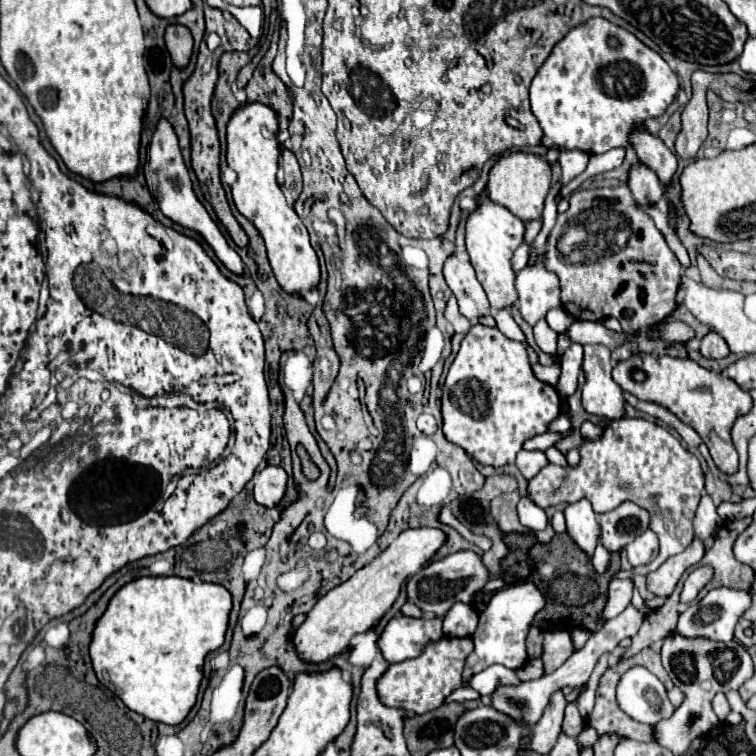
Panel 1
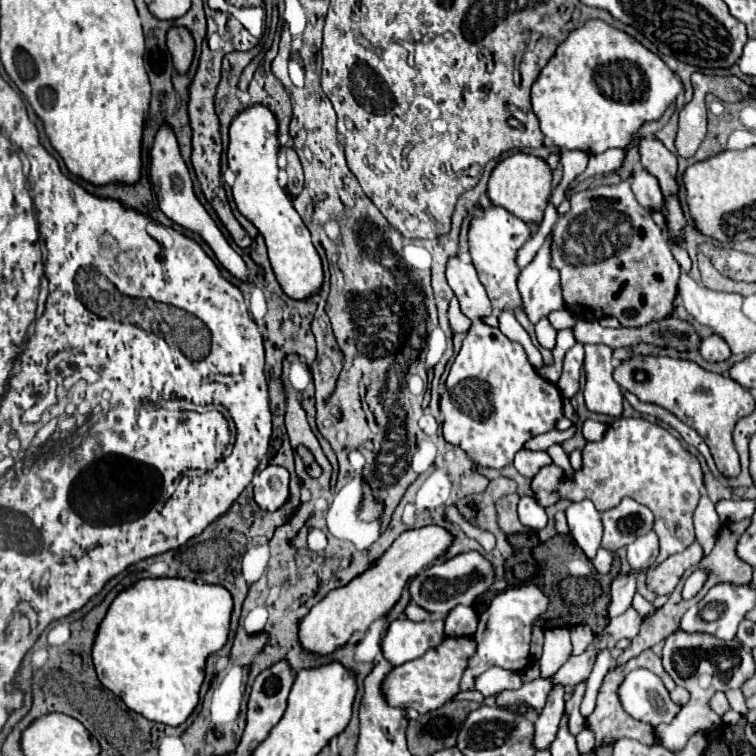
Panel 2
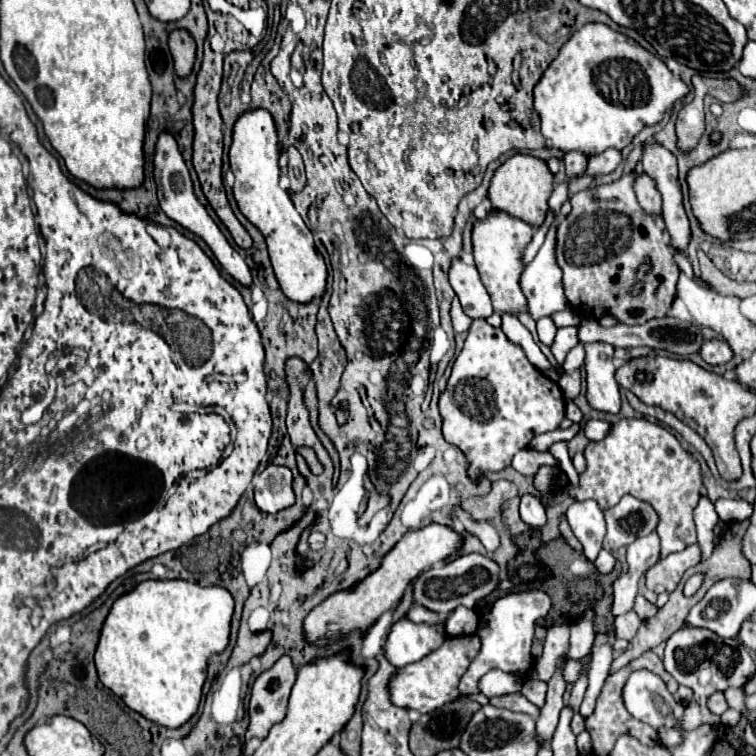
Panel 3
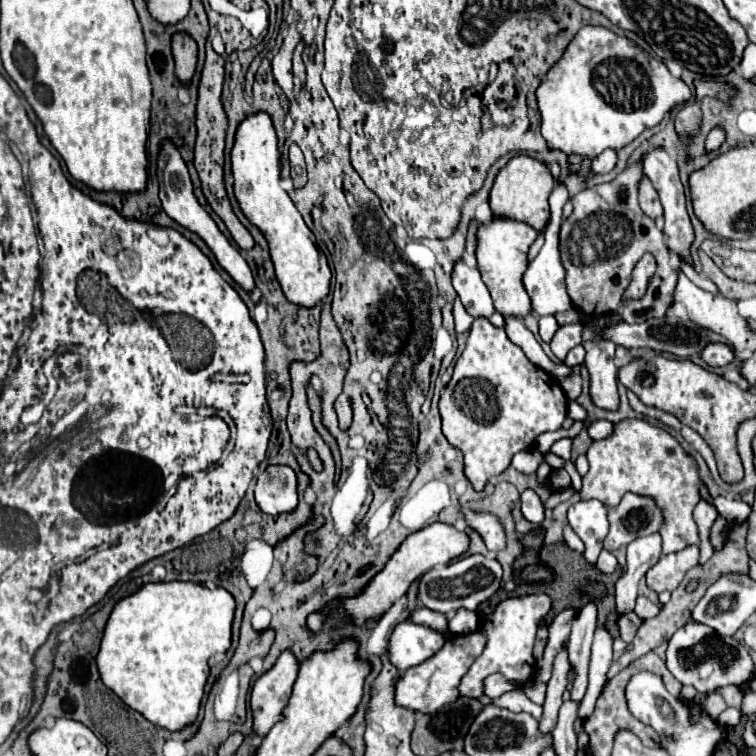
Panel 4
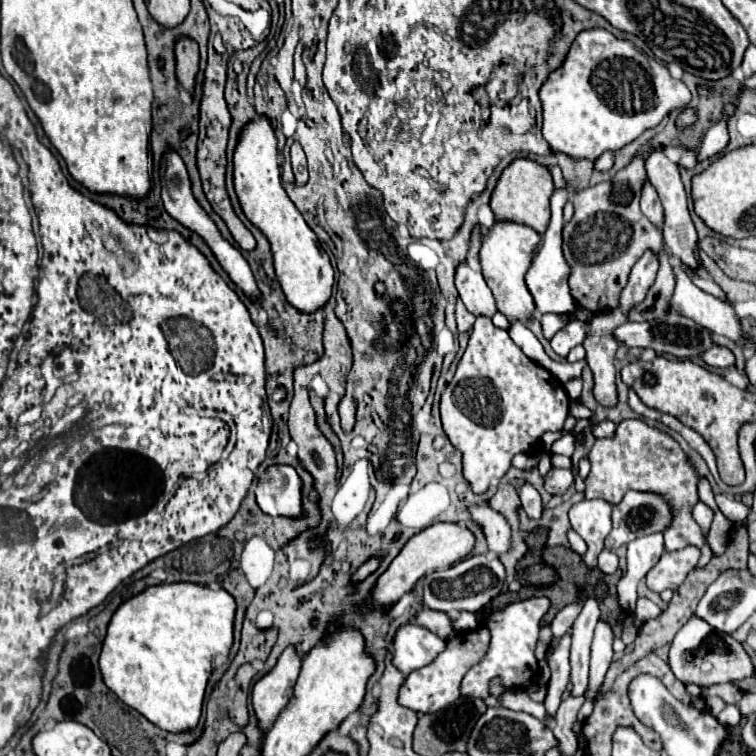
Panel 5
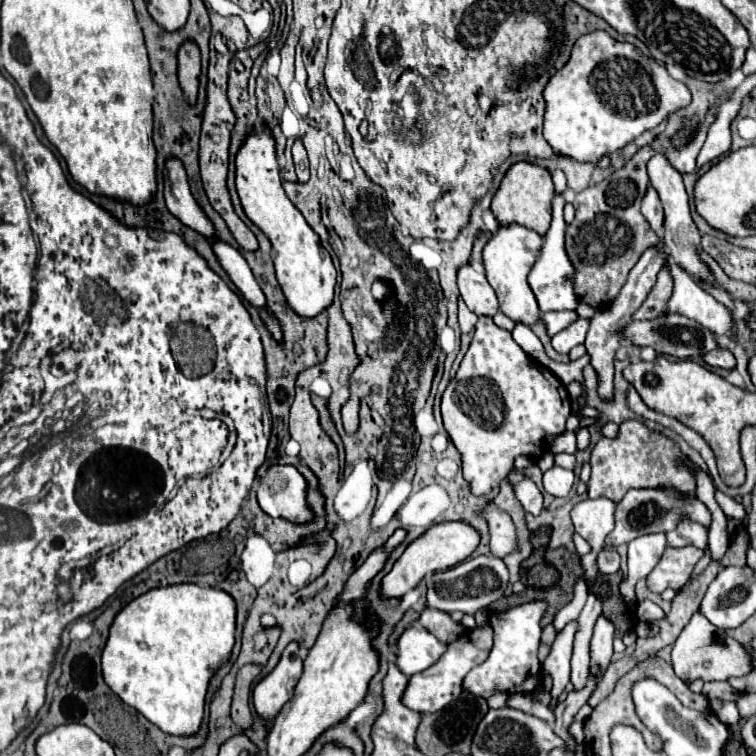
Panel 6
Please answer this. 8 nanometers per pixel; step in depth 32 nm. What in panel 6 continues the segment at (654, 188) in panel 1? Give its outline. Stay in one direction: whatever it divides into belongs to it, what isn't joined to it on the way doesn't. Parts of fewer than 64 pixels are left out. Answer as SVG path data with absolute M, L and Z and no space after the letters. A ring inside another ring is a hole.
M652 186L648 188L648 192L642 200L642 216L648 220L648 224L654 232L662 232L662 224L664 224L662 204L660 204L660 198Z

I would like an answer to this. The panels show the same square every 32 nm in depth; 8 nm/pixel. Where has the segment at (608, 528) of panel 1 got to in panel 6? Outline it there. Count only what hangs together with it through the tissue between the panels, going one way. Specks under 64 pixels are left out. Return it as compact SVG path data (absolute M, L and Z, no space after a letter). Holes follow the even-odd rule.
M636 488L630 490L616 508L616 528L606 536L606 544L618 546L652 532L670 532L682 518L690 518L702 526L710 524L710 510L696 496L680 496L674 488Z

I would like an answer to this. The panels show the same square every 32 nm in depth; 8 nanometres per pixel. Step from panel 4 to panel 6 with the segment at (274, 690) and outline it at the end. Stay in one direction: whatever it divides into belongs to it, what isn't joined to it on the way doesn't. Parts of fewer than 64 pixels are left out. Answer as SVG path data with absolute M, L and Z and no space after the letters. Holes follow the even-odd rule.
M290 642L278 662L278 666L262 678L254 688L254 708L264 720L272 720L282 706L294 696L294 686L302 674L304 658L298 642Z

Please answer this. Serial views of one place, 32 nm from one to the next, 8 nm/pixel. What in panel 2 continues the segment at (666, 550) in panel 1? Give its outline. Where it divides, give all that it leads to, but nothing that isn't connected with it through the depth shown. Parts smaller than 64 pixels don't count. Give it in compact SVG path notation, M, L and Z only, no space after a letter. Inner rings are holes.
M616 418L600 442L588 442L584 446L582 456L584 466L576 472L576 480L570 480L556 464L540 468L532 478L534 498L544 508L562 498L572 502L588 498L600 512L604 512L630 496L648 506L656 516L654 532L660 538L656 564L666 560L670 554L682 552L696 540L692 514L700 500L700 488L704 486L700 462L694 454L684 450L678 438L674 438L666 428L644 418Z

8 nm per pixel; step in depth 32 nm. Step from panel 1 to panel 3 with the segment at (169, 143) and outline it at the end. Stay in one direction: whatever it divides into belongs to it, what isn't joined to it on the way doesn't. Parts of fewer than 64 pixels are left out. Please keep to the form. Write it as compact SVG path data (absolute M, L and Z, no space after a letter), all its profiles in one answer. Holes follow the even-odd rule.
M162 134L158 138L158 144L156 144L156 154L154 154L154 178L158 182L158 186L162 188L164 192L164 200L160 202L162 210L166 212L168 218L172 218L174 222L178 222L180 226L188 228L190 232L198 234L208 246L210 250L214 252L216 260L220 262L220 266L236 280L240 282L242 286L252 286L252 276L248 272L248 264L244 262L244 258L230 246L230 242L224 238L224 234L220 232L220 228L216 226L216 222L210 218L210 214L206 212L206 208L198 202L198 198L194 196L194 190L192 190L192 180L190 180L190 174L188 174L188 168L186 168L186 162L182 160L180 156L180 150L174 142L174 138L170 134Z

